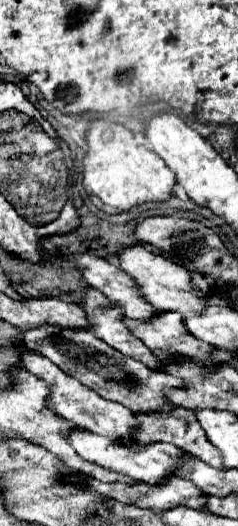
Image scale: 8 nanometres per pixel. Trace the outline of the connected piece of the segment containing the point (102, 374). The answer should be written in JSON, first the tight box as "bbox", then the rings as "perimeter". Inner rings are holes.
{"bbox":[23,325,183,411],"perimeter":[[[43,325],[35,327],[31,331],[23,333],[25,345],[31,351],[37,351],[39,355],[47,357],[55,365],[59,365],[67,375],[79,379],[83,385],[91,387],[95,393],[109,401],[117,401],[125,405],[131,411],[163,411],[171,409],[173,405],[167,401],[163,391],[171,387],[183,387],[183,381],[167,375],[163,371],[151,371],[147,365],[139,363],[137,359],[131,359],[129,355],[123,355],[97,339],[89,329],[87,331],[63,331],[63,327],[55,325]]]}

